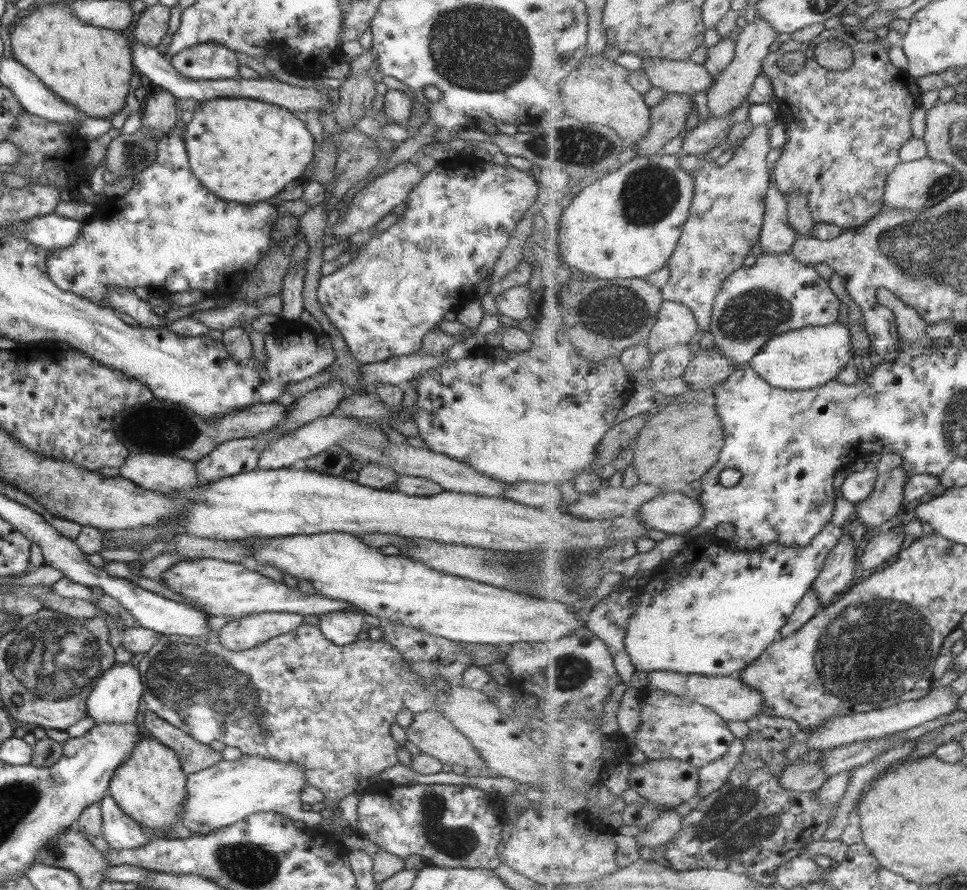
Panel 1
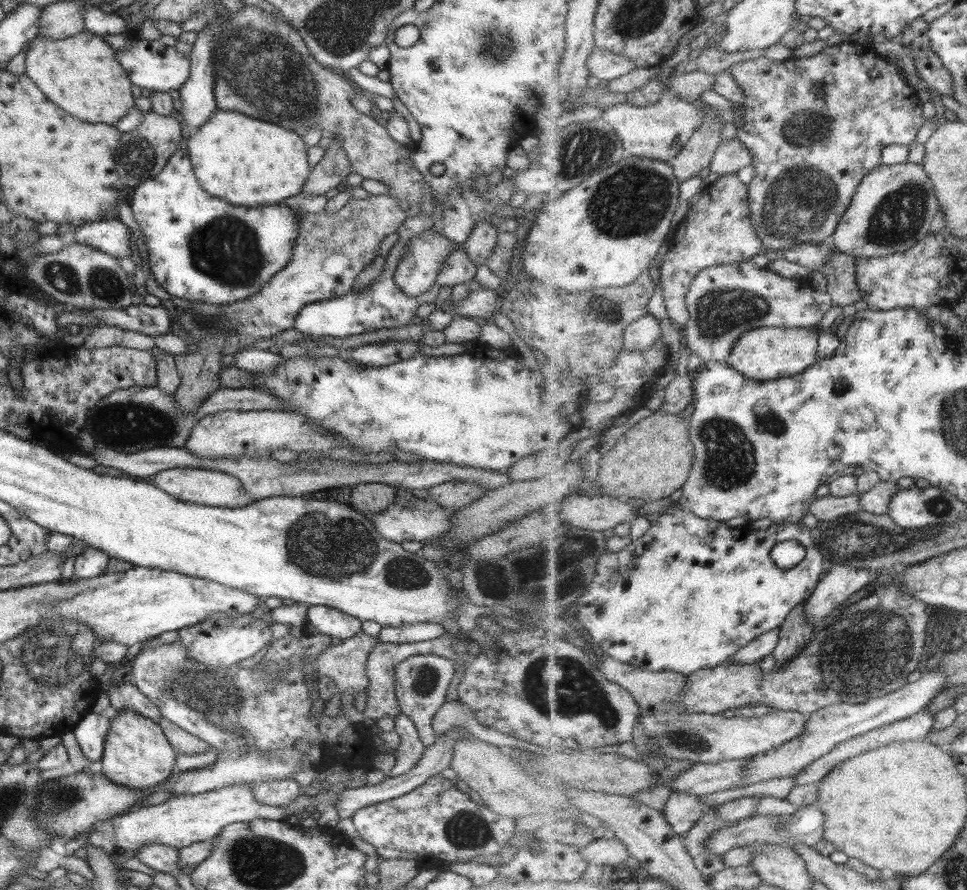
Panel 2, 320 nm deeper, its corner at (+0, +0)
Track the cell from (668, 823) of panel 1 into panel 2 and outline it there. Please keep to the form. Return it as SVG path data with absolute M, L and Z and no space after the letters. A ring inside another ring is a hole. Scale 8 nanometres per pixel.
M616 838L595 839L588 846L581 848L581 855L590 864L598 864L606 869L616 864L623 864L631 854L626 845Z

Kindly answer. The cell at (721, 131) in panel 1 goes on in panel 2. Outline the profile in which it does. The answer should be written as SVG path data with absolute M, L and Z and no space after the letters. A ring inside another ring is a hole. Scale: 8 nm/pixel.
M739 139L725 140L717 147L710 170L719 176L734 174L753 162L753 155Z

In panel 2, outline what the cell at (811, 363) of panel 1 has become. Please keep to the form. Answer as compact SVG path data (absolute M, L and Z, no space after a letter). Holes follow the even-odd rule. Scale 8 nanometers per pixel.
M765 327L757 328L741 336L733 346L728 364L745 377L757 380L775 380L781 377L797 376L819 360L820 329Z

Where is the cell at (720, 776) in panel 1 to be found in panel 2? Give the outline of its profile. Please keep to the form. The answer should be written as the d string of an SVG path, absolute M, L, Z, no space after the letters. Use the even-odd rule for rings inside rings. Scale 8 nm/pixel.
M686 792L671 793L663 812L677 835L685 836L689 833L707 812L708 806L699 797L701 796Z

